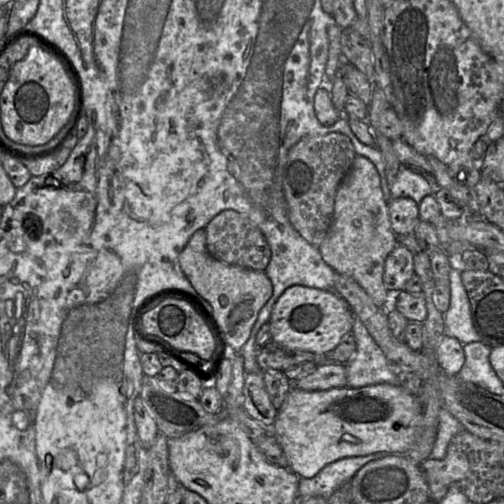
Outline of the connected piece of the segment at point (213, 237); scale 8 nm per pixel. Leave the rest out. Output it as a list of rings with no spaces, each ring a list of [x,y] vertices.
[[[223,210],[205,227],[206,246],[209,254],[226,264],[250,270],[265,271],[271,250],[263,233],[244,215],[234,210]]]

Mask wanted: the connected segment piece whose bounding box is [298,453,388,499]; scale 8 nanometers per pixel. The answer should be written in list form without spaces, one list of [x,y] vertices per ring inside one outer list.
[[[387,453],[348,457],[326,465],[312,478],[300,478],[298,498],[323,497],[329,499],[342,485],[351,481],[365,464],[386,457]]]

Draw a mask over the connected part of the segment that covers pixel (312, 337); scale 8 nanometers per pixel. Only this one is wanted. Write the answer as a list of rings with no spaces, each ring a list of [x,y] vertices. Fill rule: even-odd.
[[[290,286],[272,309],[269,320],[271,341],[289,349],[325,354],[332,351],[344,335],[351,333],[354,318],[347,302],[336,292]]]

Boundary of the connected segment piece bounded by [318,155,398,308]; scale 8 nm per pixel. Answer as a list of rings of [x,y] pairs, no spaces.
[[[355,155],[349,172],[336,192],[332,222],[318,247],[321,257],[336,273],[353,278],[374,304],[383,308],[391,299],[383,283],[384,263],[397,245],[379,173],[368,158]]]

